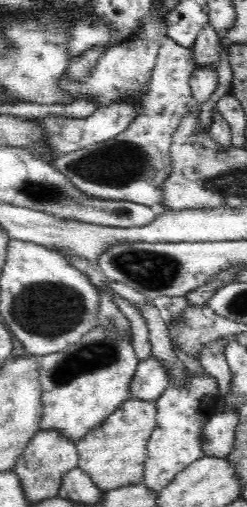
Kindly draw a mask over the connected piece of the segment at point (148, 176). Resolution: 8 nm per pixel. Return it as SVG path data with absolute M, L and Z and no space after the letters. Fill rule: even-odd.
M167 38L159 49L151 83L145 97L144 113L130 127L100 143L90 144L78 151L62 154L52 166L70 180L70 183L100 199L131 201L154 207L164 199L162 185L172 171L171 143L174 130L192 108L197 106L189 84L196 69L191 49L178 45Z

